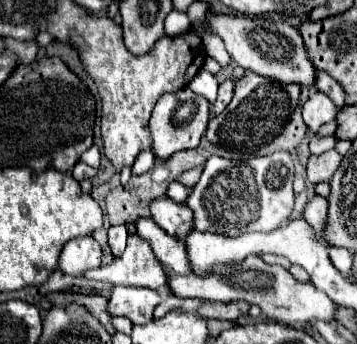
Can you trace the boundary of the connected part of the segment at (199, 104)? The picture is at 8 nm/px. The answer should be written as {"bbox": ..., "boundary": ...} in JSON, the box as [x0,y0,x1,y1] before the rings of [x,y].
{"bbox":[148,88,210,160],"boundary":[[[184,88],[182,92],[172,92],[162,96],[148,122],[148,128],[152,134],[152,150],[156,158],[168,160],[178,150],[196,148],[202,134],[208,128],[208,112],[210,112],[210,104],[206,104],[202,96],[194,96],[188,88]]]}

